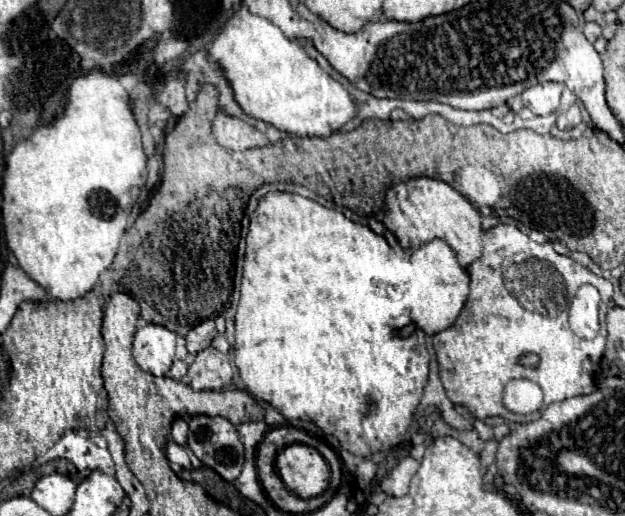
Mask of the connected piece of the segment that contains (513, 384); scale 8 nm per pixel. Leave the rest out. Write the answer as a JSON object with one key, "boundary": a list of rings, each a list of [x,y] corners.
{"boundary":[[[510,380],[504,388],[504,406],[514,414],[532,414],[540,410],[540,386],[530,380]]]}

